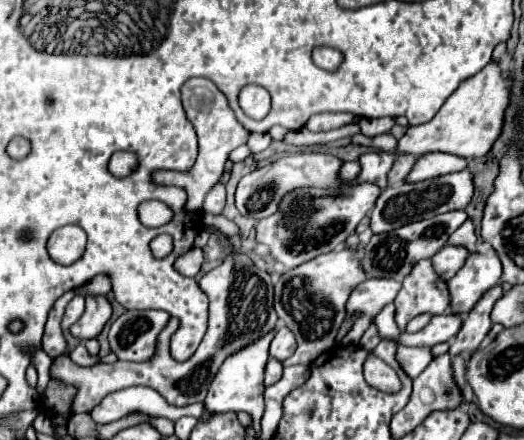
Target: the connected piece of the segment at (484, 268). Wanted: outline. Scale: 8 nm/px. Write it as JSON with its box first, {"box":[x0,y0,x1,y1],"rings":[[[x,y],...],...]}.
{"box":[447,249,501,315],"rings":[[[493,249],[487,253],[471,253],[453,279],[447,281],[453,313],[467,315],[479,297],[501,283],[501,261]]]}

